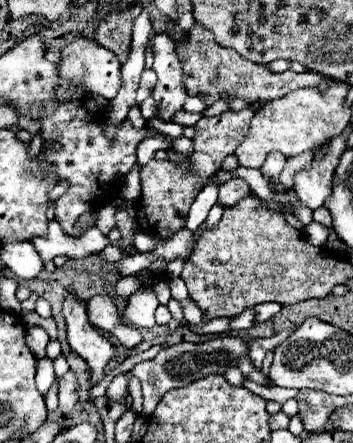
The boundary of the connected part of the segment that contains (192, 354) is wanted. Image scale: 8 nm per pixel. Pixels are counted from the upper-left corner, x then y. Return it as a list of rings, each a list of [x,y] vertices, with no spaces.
[[[220,335],[214,339],[208,339],[204,343],[176,343],[170,347],[164,347],[154,359],[138,363],[130,373],[140,379],[142,383],[142,395],[144,395],[144,415],[152,415],[158,401],[162,399],[164,393],[176,389],[176,387],[186,387],[188,383],[196,379],[204,379],[208,375],[224,375],[226,369],[238,367],[238,359],[248,355],[250,343],[244,343],[244,339],[234,337],[234,335]]]

